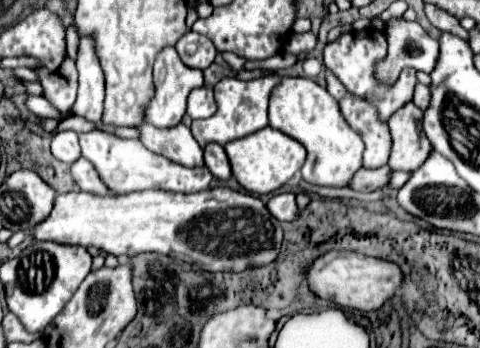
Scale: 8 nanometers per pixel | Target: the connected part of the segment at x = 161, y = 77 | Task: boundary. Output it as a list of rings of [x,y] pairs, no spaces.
[[[164,48],[154,62],[154,98],[146,104],[146,122],[156,128],[178,126],[186,114],[188,94],[203,84],[203,71],[186,68],[184,64],[180,64],[180,60],[176,60],[174,48]]]

